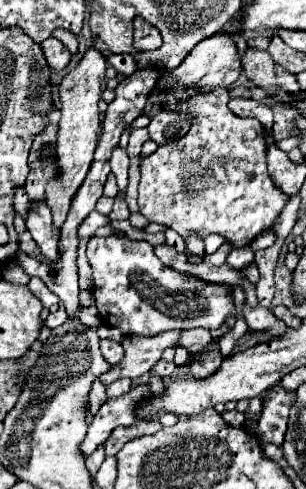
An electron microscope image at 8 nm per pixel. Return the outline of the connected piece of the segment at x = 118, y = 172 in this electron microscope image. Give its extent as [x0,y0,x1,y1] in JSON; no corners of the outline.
[110,146,128,196]

